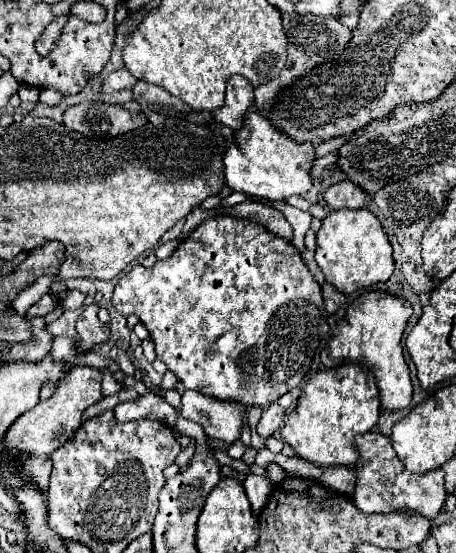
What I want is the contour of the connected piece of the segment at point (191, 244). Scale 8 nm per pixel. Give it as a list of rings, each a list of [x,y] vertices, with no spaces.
[[[217,214],[217,216],[207,218],[201,226],[197,226],[193,230],[193,234],[189,238],[185,238],[179,244],[179,248],[169,258],[159,260],[153,268],[145,268],[141,264],[133,266],[131,272],[127,272],[125,276],[119,278],[119,284],[113,290],[111,304],[119,314],[123,314],[123,316],[135,314],[139,318],[139,322],[149,330],[153,342],[155,342],[157,358],[163,360],[171,372],[177,374],[177,378],[185,384],[185,388],[199,390],[199,392],[203,392],[207,396],[215,396],[219,400],[237,400],[245,406],[255,404],[255,406],[263,408],[271,402],[277,402],[285,392],[299,386],[311,368],[311,362],[313,362],[313,356],[317,354],[317,348],[321,346],[321,342],[329,334],[321,286],[313,278],[313,274],[307,270],[307,266],[303,264],[299,250],[291,242],[269,232],[265,226],[261,226],[249,218],[235,218],[235,216],[227,216],[227,214]]]

